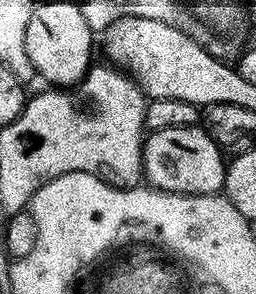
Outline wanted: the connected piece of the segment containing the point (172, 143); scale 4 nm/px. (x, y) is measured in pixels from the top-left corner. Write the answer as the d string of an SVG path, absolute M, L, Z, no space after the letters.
M202 127L152 131L143 142L143 174L150 187L186 196L210 196L223 191L224 153Z

